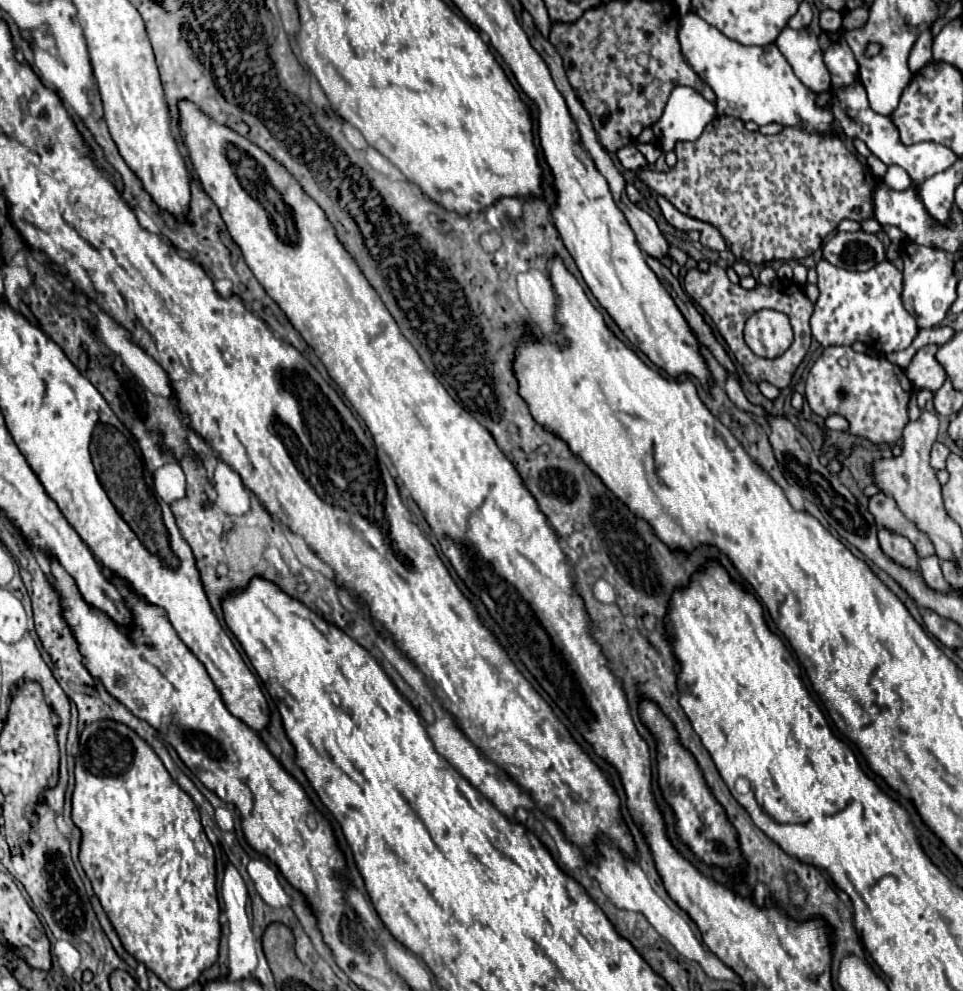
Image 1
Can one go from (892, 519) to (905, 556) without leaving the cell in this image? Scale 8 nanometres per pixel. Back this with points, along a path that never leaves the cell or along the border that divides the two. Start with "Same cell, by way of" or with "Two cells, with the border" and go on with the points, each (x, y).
Two cells, with the border (878, 528), (888, 529), (888, 532), (896, 533), (897, 535), (906, 537), (913, 544), (913, 547), (916, 551), (916, 556), (920, 558)

